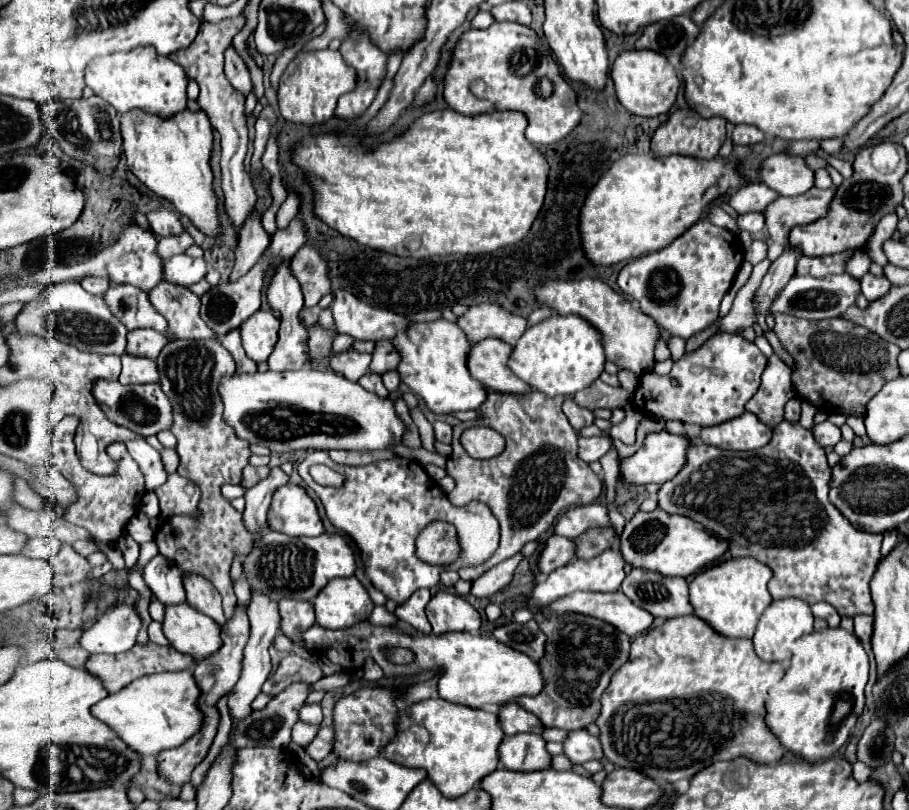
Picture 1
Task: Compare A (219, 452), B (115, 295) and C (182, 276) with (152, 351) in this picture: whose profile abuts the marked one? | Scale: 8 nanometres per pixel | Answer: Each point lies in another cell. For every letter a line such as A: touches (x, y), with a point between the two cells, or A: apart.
A: touches (161, 350)
B: touches (151, 329)
C: apart

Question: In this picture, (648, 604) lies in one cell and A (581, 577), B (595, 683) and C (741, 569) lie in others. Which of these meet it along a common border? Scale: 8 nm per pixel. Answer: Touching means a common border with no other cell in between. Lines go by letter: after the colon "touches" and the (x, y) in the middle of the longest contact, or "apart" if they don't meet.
A: touches (623, 581)
B: apart
C: touches (689, 598)

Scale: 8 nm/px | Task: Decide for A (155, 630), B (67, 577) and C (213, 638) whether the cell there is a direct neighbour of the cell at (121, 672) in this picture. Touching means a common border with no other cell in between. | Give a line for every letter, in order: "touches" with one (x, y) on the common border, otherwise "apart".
A: touches (159, 644)
B: apart
C: touches (183, 653)

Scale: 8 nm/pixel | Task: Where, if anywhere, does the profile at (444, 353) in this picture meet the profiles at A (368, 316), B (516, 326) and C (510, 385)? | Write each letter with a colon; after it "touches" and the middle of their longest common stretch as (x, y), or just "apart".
A: touches (403, 331)
B: touches (463, 333)
C: touches (471, 374)

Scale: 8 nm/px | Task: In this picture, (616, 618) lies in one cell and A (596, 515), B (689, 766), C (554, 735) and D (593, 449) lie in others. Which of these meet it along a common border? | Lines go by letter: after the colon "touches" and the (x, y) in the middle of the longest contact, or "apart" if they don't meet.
A: apart
B: touches (641, 633)
C: apart
D: apart

